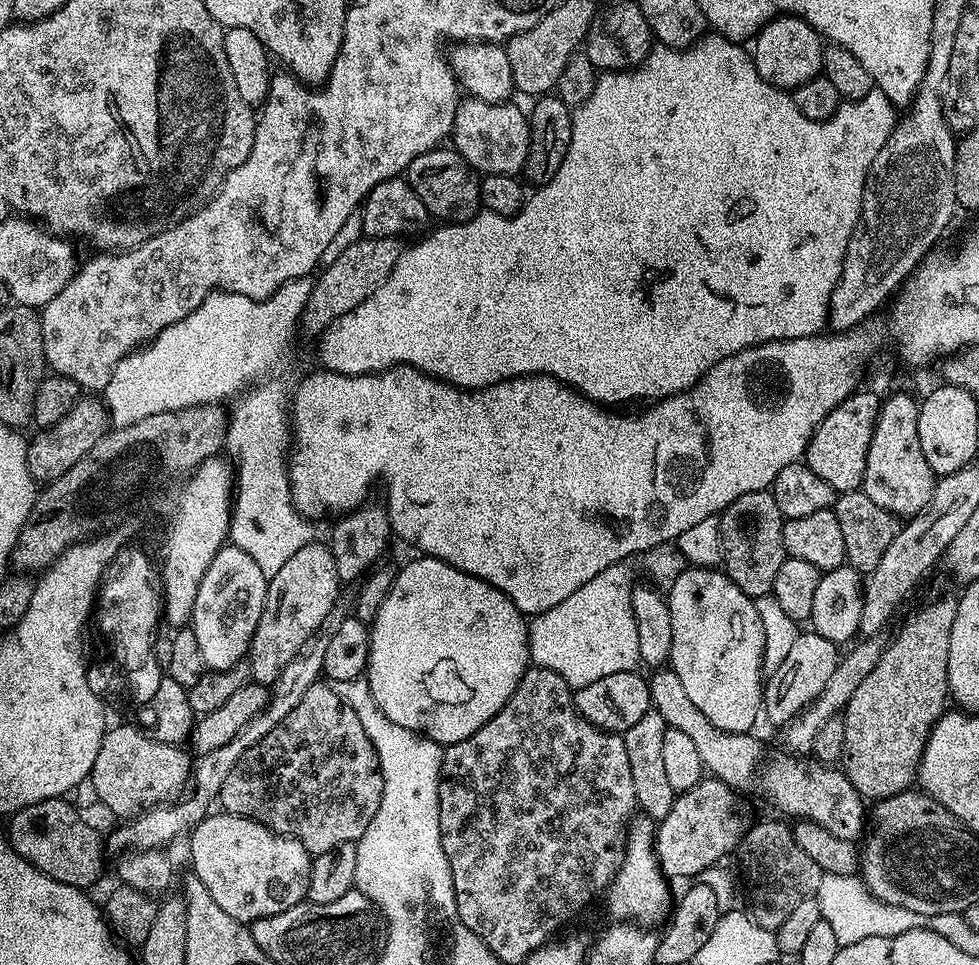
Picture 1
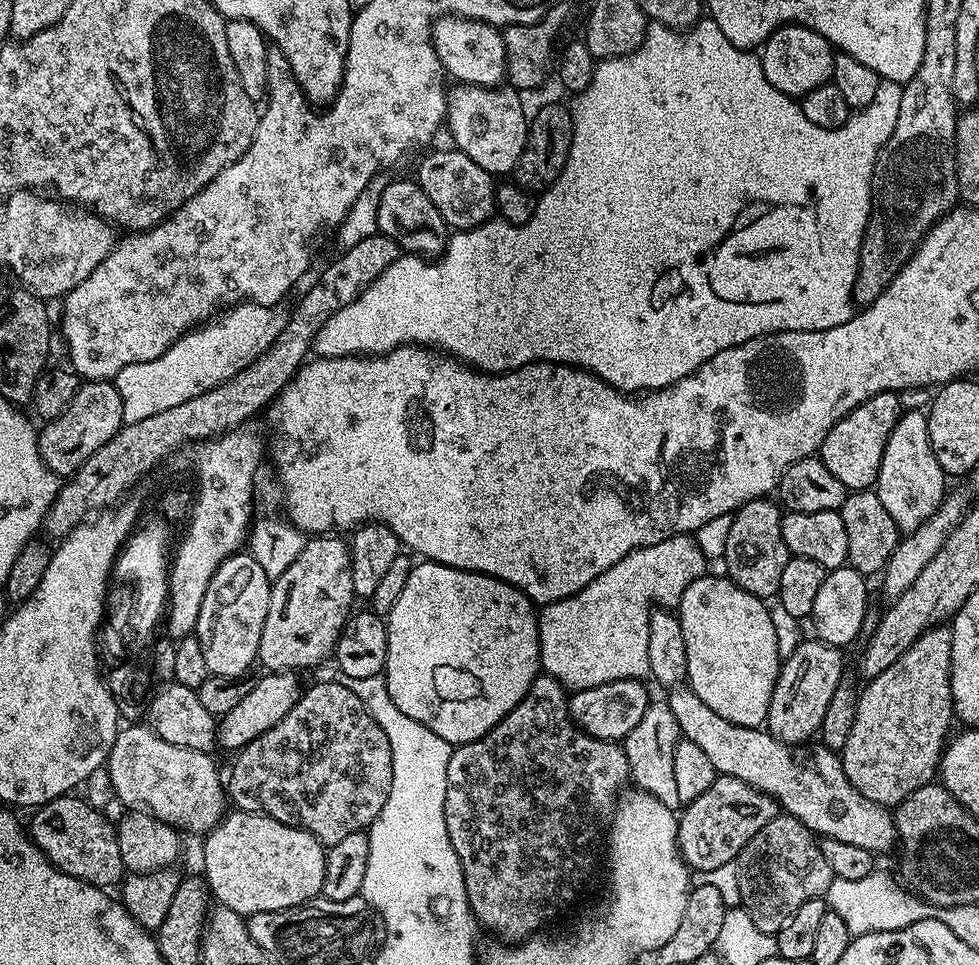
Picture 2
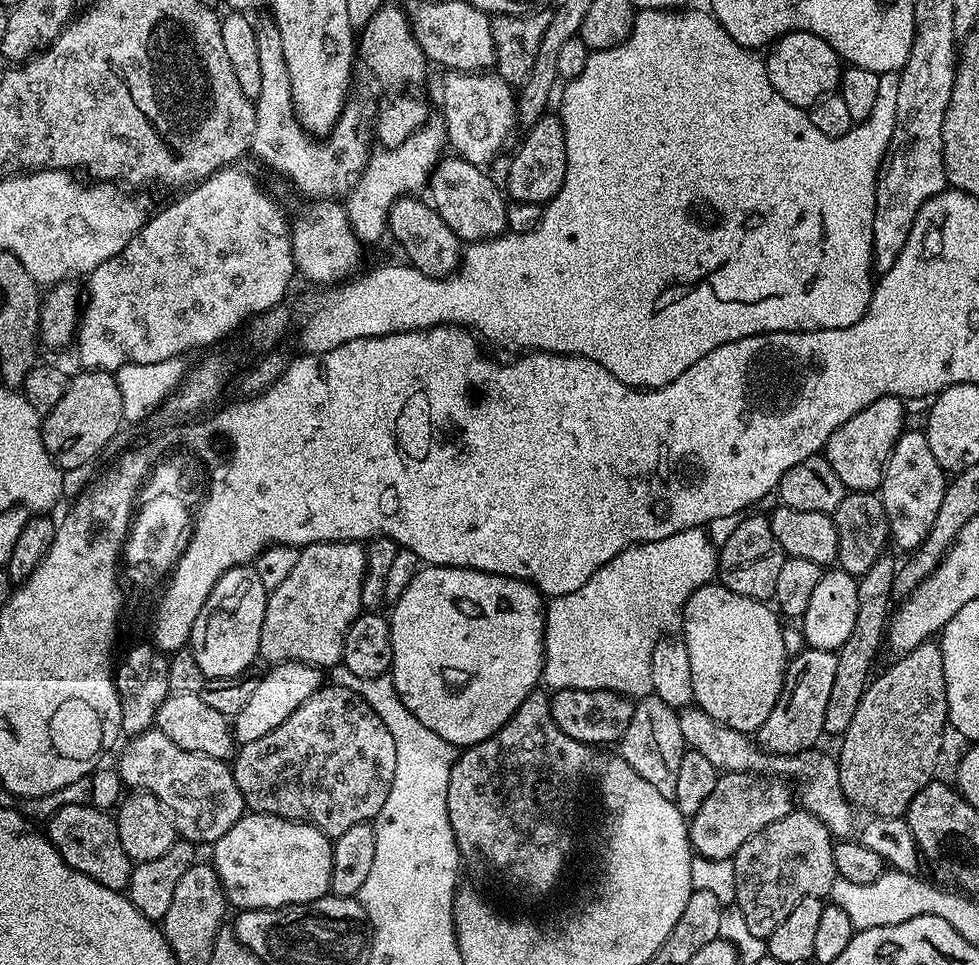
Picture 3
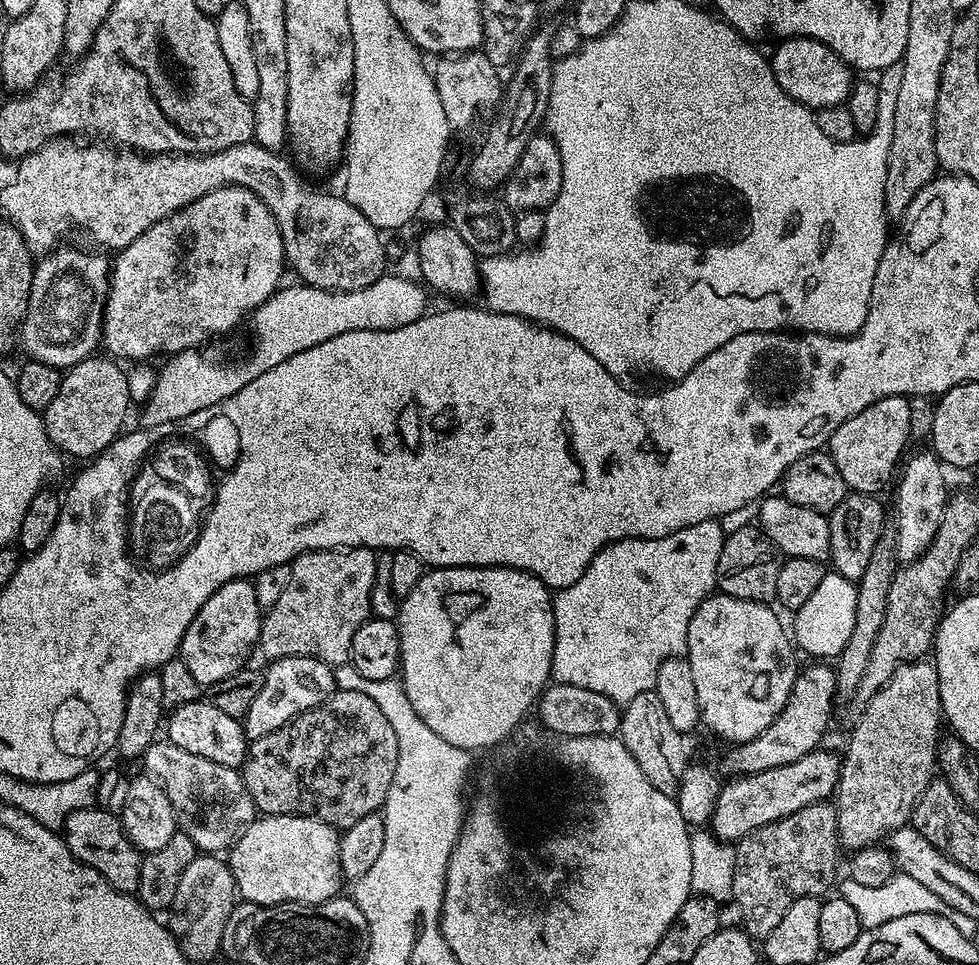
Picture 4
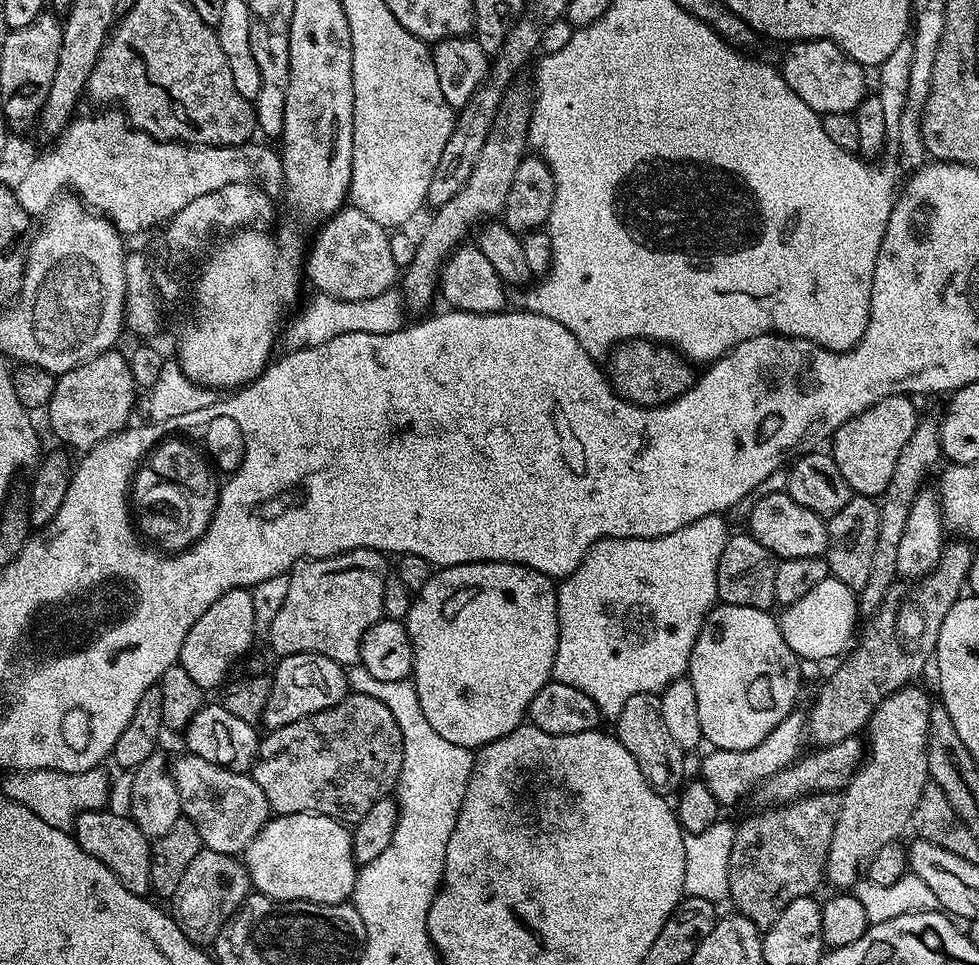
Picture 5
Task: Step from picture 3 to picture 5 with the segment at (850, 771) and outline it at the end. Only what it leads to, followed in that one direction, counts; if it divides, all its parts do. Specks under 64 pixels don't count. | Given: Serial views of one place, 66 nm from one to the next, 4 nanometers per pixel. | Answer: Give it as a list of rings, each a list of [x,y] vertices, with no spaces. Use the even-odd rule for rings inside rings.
[[[909,686],[907,688],[900,688],[894,694],[890,694],[885,698],[882,703],[874,710],[874,714],[866,725],[866,755],[864,763],[860,765],[855,774],[852,776],[852,781],[848,783],[848,787],[843,789],[842,799],[840,800],[840,813],[836,816],[836,825],[834,826],[834,834],[830,842],[830,850],[826,858],[826,866],[824,867],[824,874],[827,883],[832,883],[836,890],[848,890],[855,885],[856,881],[861,879],[862,869],[867,865],[868,859],[874,854],[878,854],[878,850],[882,850],[882,846],[887,844],[895,844],[901,839],[900,835],[904,832],[904,827],[907,829],[912,822],[912,815],[918,806],[918,802],[922,798],[922,790],[930,783],[928,775],[928,722],[930,713],[934,707],[933,701],[928,701],[928,696],[922,689],[916,688],[917,686]]]

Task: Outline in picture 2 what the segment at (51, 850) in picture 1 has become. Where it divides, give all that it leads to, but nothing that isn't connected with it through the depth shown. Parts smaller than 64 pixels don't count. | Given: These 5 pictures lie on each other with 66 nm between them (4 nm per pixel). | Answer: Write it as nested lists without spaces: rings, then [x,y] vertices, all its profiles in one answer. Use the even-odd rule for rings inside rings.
[[[76,794],[59,796],[40,805],[31,813],[30,835],[40,847],[42,854],[55,868],[105,890],[119,885],[126,875],[122,862],[122,850],[118,850],[118,838],[113,821],[108,821],[100,812],[95,812]]]

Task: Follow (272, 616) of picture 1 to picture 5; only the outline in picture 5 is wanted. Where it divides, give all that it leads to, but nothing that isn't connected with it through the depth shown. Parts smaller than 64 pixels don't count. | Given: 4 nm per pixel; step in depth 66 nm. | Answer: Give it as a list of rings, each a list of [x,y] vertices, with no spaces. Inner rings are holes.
[[[355,548],[325,560],[301,560],[287,573],[290,590],[286,602],[266,630],[277,657],[317,652],[334,662],[351,666],[360,662],[360,640],[385,615],[383,590],[390,573],[385,553]]]

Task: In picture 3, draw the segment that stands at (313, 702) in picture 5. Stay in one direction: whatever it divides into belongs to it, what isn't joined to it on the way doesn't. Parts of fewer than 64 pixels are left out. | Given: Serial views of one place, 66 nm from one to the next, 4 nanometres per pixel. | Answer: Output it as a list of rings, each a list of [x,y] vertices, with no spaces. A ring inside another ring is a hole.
[[[285,660],[282,664],[273,664],[267,669],[269,672],[257,679],[254,686],[254,694],[250,694],[250,699],[242,710],[231,721],[232,735],[237,745],[249,744],[257,738],[262,738],[262,734],[270,734],[274,726],[282,726],[310,694],[314,694],[322,686],[321,669],[315,668],[313,664],[304,664],[303,662],[294,662]]]

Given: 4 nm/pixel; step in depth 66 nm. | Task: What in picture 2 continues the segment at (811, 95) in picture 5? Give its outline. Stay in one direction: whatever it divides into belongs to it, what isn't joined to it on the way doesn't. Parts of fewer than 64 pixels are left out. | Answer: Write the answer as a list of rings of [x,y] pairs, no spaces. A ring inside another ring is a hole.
[[[785,24],[764,41],[759,58],[766,82],[770,82],[774,90],[782,90],[782,94],[793,98],[803,98],[810,90],[831,81],[833,55],[832,45],[822,38],[822,34],[803,28],[801,24]]]

